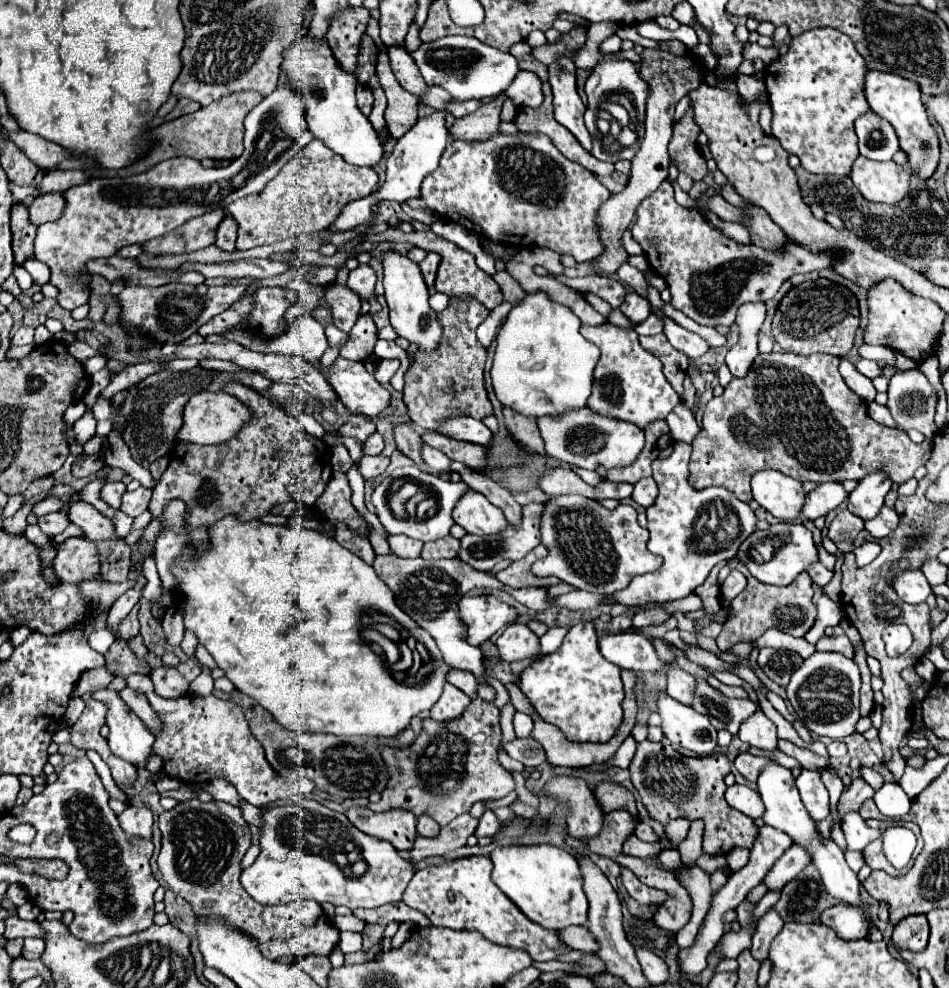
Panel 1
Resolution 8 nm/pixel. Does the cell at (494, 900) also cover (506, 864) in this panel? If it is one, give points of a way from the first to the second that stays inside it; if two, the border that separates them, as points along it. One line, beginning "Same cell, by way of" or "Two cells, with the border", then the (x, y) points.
Two cells, with the border (490, 856), (493, 863), (491, 876), (497, 888), (500, 888), (500, 891), (507, 895), (510, 901), (530, 921), (546, 929), (559, 932)

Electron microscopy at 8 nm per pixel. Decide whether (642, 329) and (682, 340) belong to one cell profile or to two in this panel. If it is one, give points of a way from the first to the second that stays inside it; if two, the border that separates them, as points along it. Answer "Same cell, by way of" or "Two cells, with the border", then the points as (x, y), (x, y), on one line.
Two cells, with the border (651, 314), (656, 314), (663, 321), (663, 333)

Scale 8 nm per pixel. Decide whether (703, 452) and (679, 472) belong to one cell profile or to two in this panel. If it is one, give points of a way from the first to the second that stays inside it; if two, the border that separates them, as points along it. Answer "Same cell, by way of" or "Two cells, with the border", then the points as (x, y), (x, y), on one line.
Two cells, with the border (691, 444), (693, 451), (692, 458), (690, 459), (689, 484), (697, 490), (713, 486), (724, 486), (740, 501), (749, 503)

